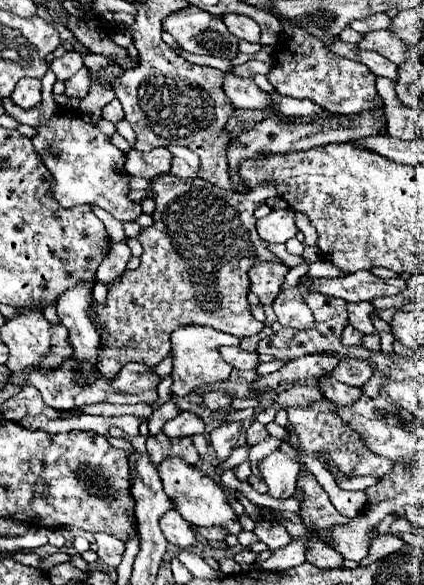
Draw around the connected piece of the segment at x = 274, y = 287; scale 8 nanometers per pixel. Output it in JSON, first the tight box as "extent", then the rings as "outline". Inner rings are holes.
{"extent":[248,261,290,324],"outline":[[[260,261],[248,271],[250,291],[254,291],[260,297],[260,303],[262,303],[266,314],[266,321],[271,324],[277,320],[273,312],[272,301],[280,293],[280,287],[282,287],[288,271],[290,271],[288,265],[276,263],[276,261]]]}

